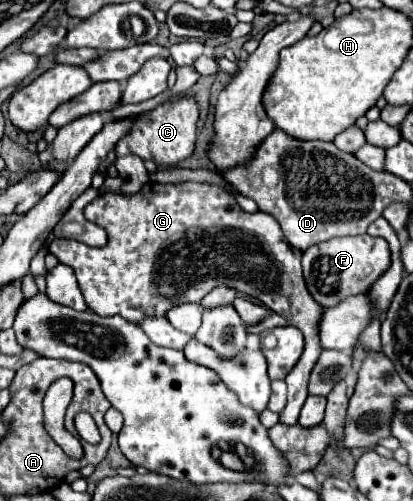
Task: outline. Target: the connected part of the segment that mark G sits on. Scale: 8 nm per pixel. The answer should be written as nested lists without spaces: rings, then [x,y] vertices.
[[[147,182],[133,196],[99,194],[93,202],[85,206],[85,218],[105,228],[109,238],[105,246],[93,248],[77,240],[53,238],[49,250],[59,258],[61,264],[67,264],[75,270],[87,308],[99,316],[119,314],[129,322],[139,324],[145,316],[165,316],[167,310],[179,304],[199,302],[215,286],[231,286],[237,292],[257,298],[269,310],[283,314],[283,318],[291,318],[291,324],[297,326],[305,336],[305,350],[299,362],[295,364],[295,368],[285,378],[289,388],[289,398],[285,410],[281,412],[279,422],[297,424],[299,410],[309,394],[307,392],[309,374],[323,350],[319,346],[319,314],[323,314],[323,310],[307,292],[303,270],[301,270],[301,252],[295,250],[289,242],[285,242],[281,226],[279,222],[275,222],[275,218],[271,218],[271,214],[265,212],[249,214],[241,210],[237,200],[231,198],[231,194],[219,186],[199,184],[199,182],[183,182],[183,184]]]

